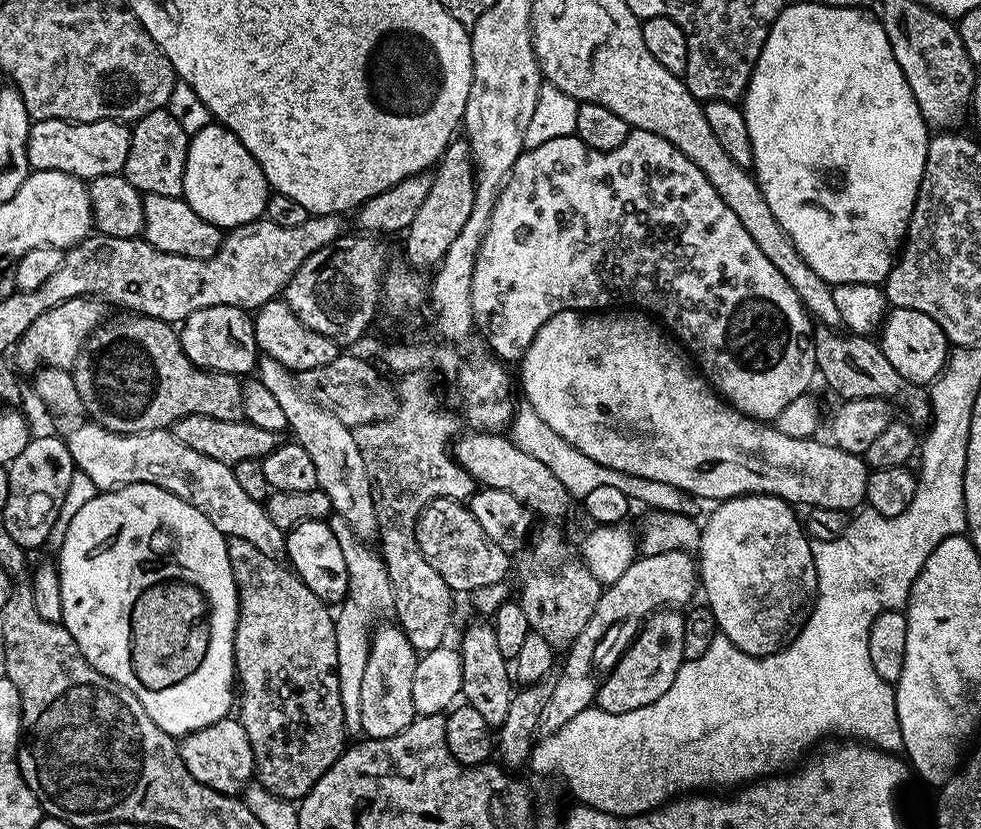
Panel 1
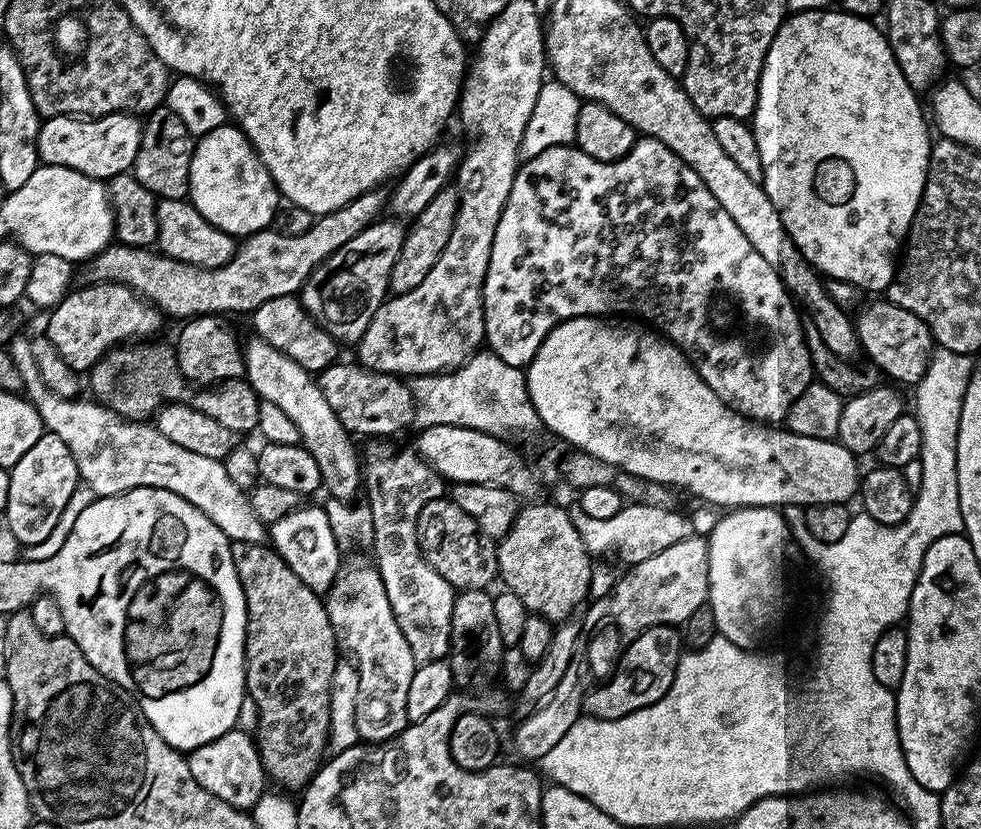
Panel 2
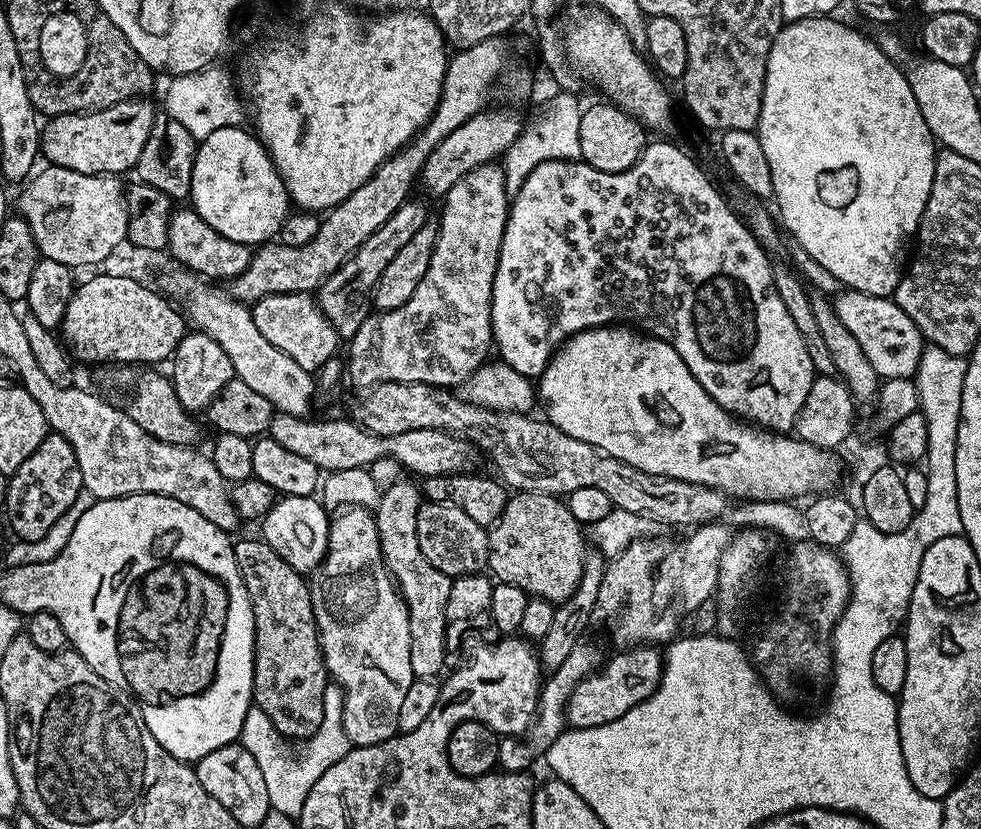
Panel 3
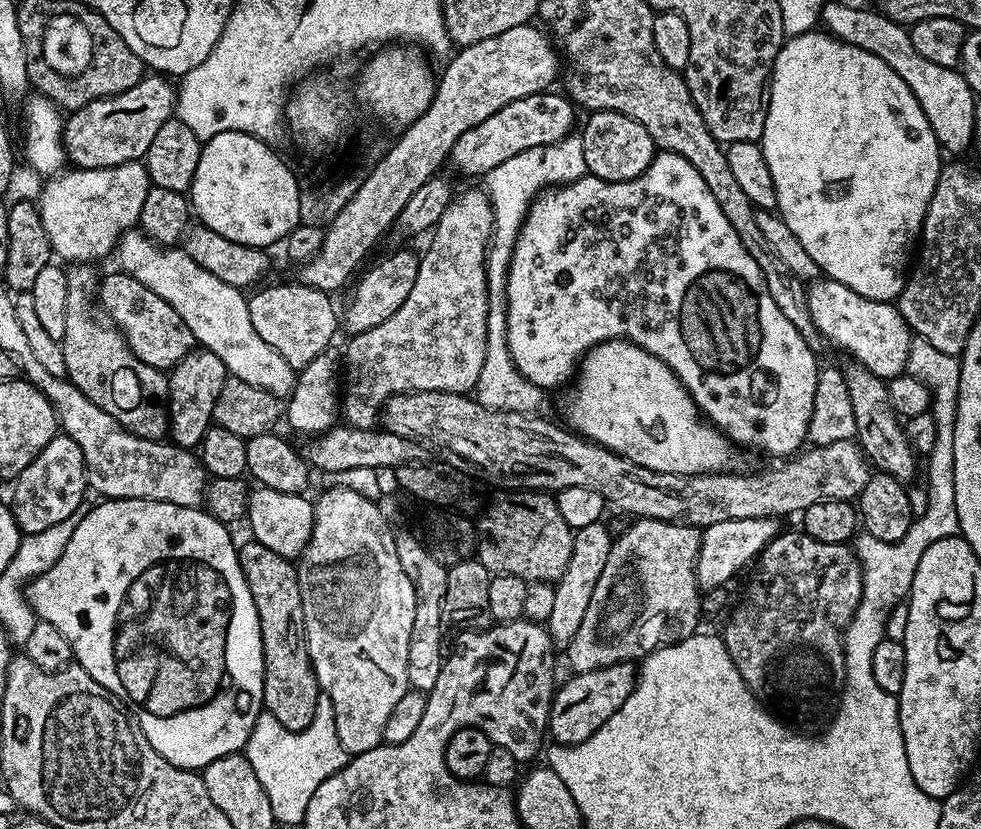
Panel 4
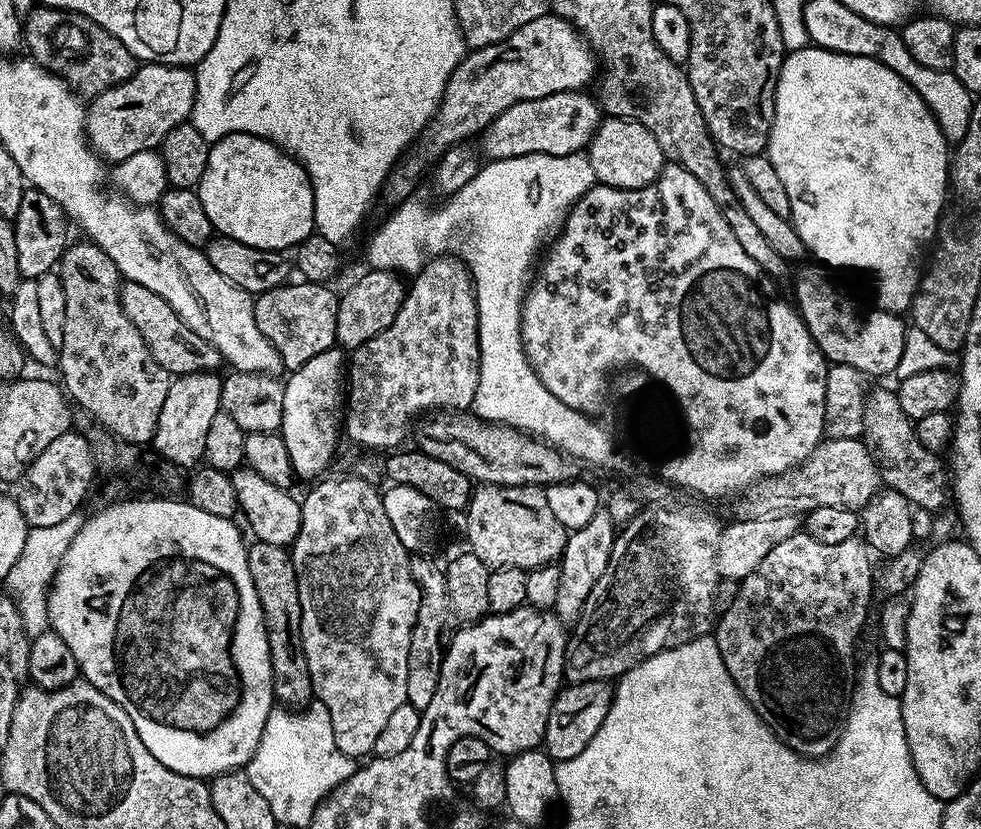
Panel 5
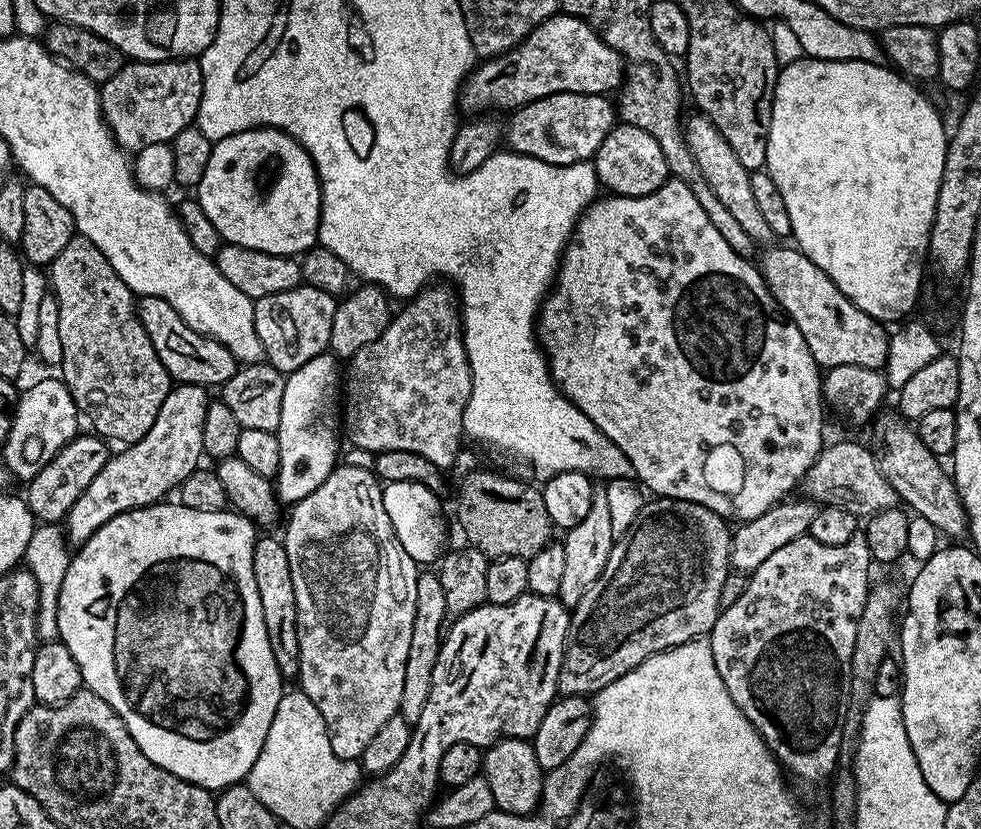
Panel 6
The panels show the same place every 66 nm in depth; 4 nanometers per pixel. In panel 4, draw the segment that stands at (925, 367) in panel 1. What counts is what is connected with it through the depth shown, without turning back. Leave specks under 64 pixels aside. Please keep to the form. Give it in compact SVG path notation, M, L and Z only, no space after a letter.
M821 278L808 284L808 305L810 318L814 318L814 326L821 337L849 352L855 363L866 366L866 370L886 382L905 375L914 333L895 303L862 298L862 294L854 294L854 290L842 286L842 282Z

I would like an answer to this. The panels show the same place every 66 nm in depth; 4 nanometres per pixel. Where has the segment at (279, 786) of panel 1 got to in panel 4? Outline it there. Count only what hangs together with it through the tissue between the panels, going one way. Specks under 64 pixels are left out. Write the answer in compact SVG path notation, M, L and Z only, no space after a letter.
M257 540L241 543L238 551L242 574L250 586L254 606L258 610L258 622L262 634L264 655L264 708L286 730L301 732L314 718L321 690L312 669L308 643L304 637L302 594L298 590L296 564L282 554L274 554L270 546L262 546Z

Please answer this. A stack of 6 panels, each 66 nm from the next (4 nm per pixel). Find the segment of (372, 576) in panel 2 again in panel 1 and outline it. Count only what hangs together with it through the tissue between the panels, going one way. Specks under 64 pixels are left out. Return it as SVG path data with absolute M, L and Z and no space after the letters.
M392 622L385 628L377 627L370 637L366 674L362 674L362 722L360 732L370 740L385 740L397 736L406 726L410 726L417 714L413 701L413 679L418 653L412 647L406 634Z

